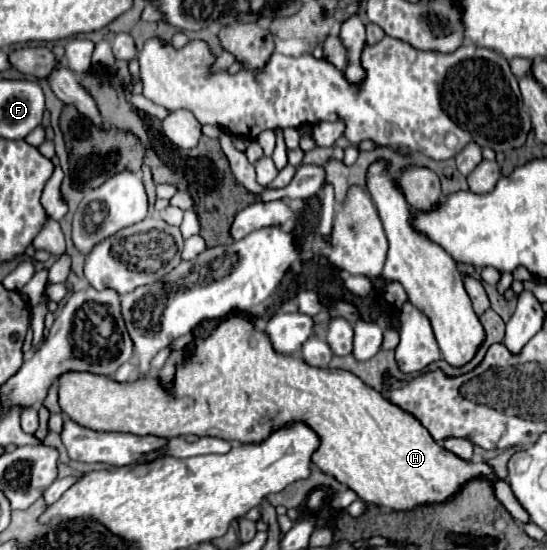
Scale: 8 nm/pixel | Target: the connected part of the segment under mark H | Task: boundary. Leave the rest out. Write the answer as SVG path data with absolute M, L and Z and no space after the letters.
M229 317L223 321L211 337L203 339L195 347L191 357L177 363L173 391L169 395L165 387L161 387L159 377L141 377L133 383L117 383L107 375L69 371L69 375L61 375L59 379L59 405L69 419L93 431L129 431L135 435L161 435L169 439L177 435L209 435L237 443L261 443L273 431L299 421L313 427L321 439L321 447L313 453L313 465L351 487L367 503L385 505L395 511L411 509L421 503L441 503L453 497L463 483L483 475L493 481L497 499L505 505L513 519L521 523L529 521L527 511L519 505L511 487L505 481L495 481L495 475L485 461L463 461L445 451L429 435L429 431L413 419L413 415L389 403L357 375L343 369L311 367L301 357L279 355L271 347L265 333L255 331L253 323L243 317Z

